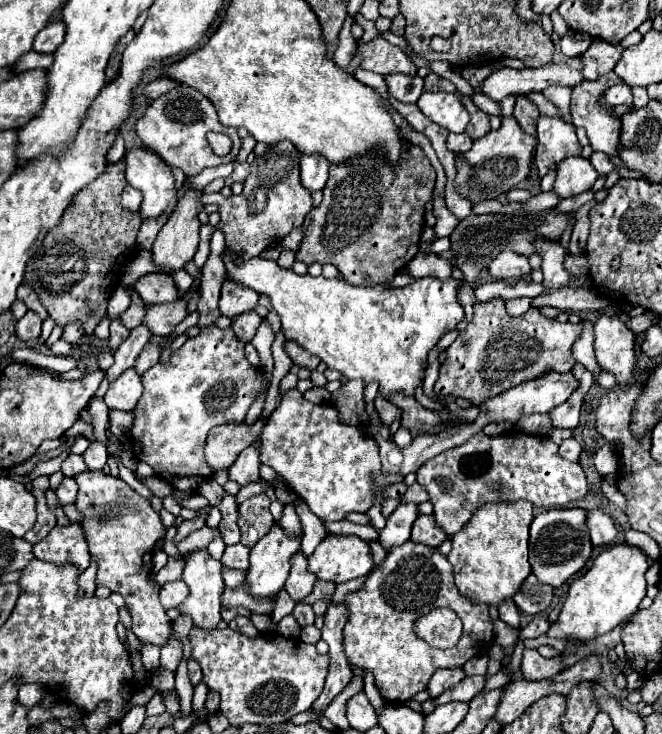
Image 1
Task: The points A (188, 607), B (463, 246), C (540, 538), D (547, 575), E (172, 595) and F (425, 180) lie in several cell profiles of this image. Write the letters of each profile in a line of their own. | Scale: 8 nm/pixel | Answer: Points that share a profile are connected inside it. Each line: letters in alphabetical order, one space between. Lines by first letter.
A
B
C D
E
F

